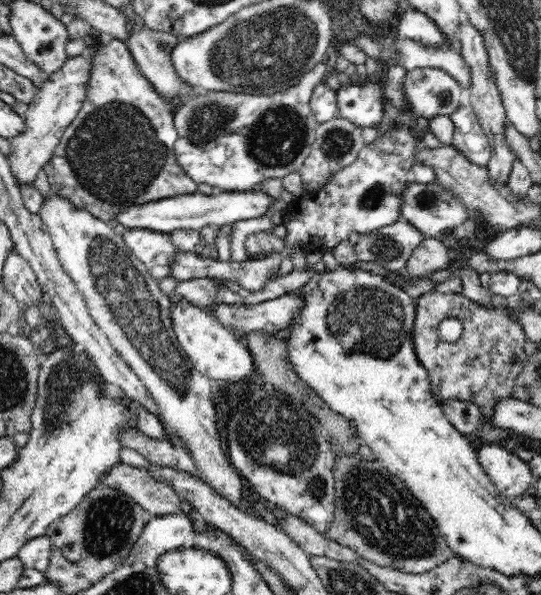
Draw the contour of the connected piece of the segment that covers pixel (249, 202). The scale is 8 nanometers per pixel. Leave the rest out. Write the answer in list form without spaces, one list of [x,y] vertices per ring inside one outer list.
[[[215,190],[211,194],[195,192],[180,196],[171,196],[164,200],[149,202],[143,205],[131,205],[123,213],[119,213],[118,222],[128,229],[151,229],[152,231],[174,233],[181,231],[200,231],[204,227],[218,227],[261,217],[271,205],[270,197],[256,192],[221,192]]]

